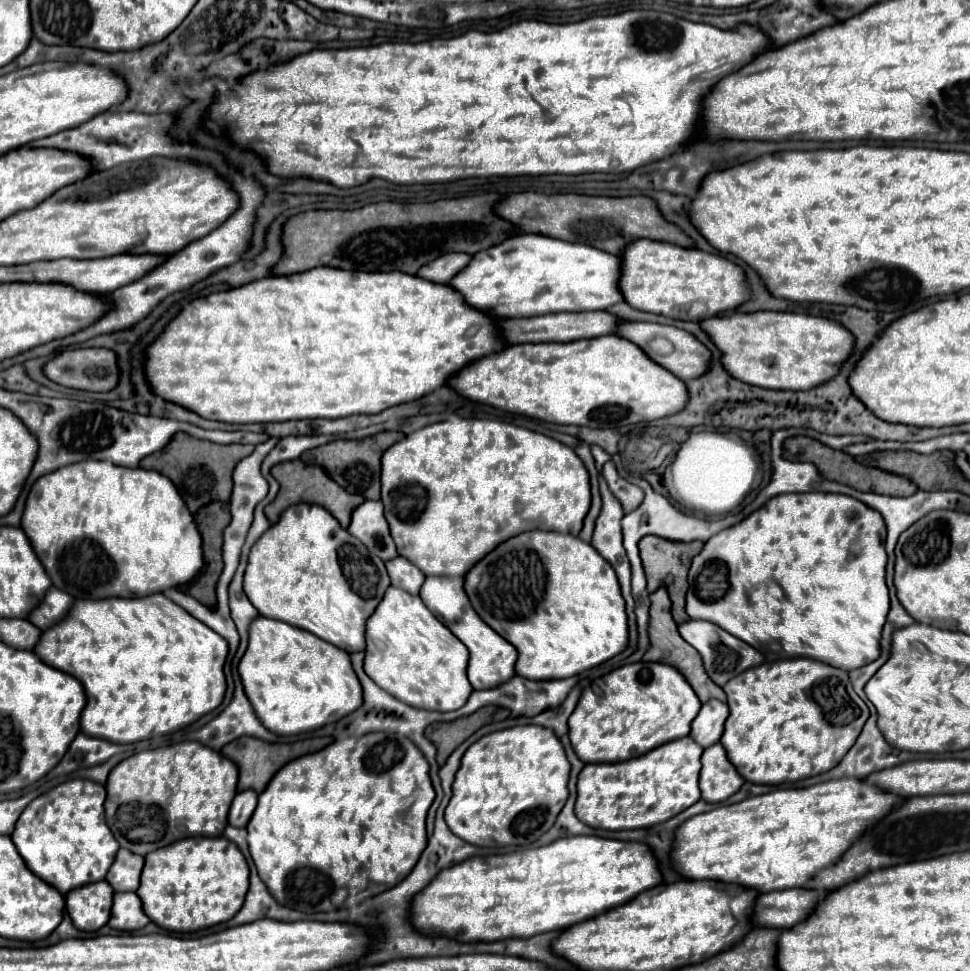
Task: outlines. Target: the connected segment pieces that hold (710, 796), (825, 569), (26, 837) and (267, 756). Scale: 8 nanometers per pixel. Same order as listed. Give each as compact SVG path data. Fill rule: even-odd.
M719 742L705 748L701 764L703 768L699 778L699 788L701 788L701 798L705 802L711 804L723 802L741 788L743 778L737 774L735 766L729 762L725 754L725 748Z
M809 492L809 494L781 494L771 498L765 506L749 514L743 522L721 530L721 534L715 534L693 558L691 570L689 570L689 590L687 590L687 614L695 620L709 620L729 634L741 638L743 642L751 644L753 648L761 650L769 660L783 658L813 658L819 662L825 662L829 666L841 668L841 670L855 670L869 662L873 662L879 656L879 640L881 640L881 628L885 624L885 616L889 612L889 588L885 584L885 522L877 510L865 506L863 502L857 502L851 496L843 494L827 494L827 492ZM849 512L855 512L855 518L849 520Z
M67 780L37 796L19 816L13 842L29 870L55 886L63 896L79 886L105 880L119 850L109 826L105 824L105 786L93 780Z
M237 738L233 744L225 746L221 750L221 754L225 754L229 760L233 760L239 766L239 788L237 790L247 790L253 788L257 794L261 794L265 790L265 786L269 784L269 780L273 778L273 774L285 766L291 758L299 758L307 752L315 752L321 750L325 744L329 744L329 738L307 738L307 742L293 742L291 744L271 744L265 740L257 740L257 738Z

